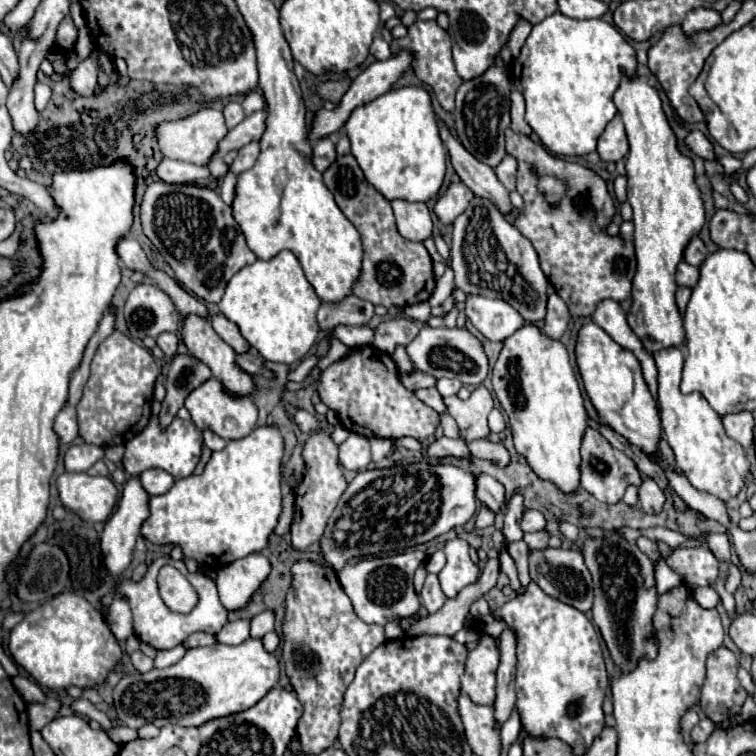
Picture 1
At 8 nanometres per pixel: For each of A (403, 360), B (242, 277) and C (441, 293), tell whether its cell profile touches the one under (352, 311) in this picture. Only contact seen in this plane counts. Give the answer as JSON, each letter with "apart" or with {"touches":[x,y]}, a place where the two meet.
{"A":"apart","B":{"touches":[316,316]},"C":"apart"}

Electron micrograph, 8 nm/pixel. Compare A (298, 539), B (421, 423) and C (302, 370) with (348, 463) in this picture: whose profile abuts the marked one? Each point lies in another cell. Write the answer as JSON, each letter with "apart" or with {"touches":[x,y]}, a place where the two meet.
{"A":{"touches":[338,456]},"B":{"touches":[361,435]},"C":"apart"}

